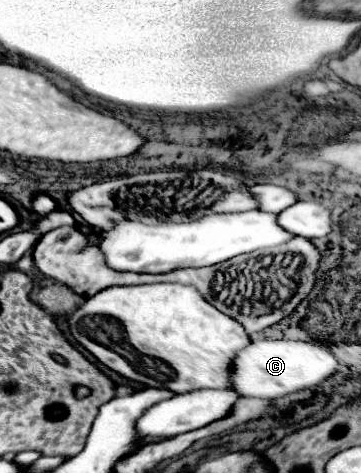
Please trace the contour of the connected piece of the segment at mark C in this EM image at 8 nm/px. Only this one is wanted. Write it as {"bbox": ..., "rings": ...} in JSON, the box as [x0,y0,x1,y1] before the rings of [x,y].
{"bbox":[233,341,339,399],"rings":[[[255,341],[233,363],[233,389],[247,397],[279,399],[301,389],[321,385],[339,371],[337,357],[317,341]]]}

